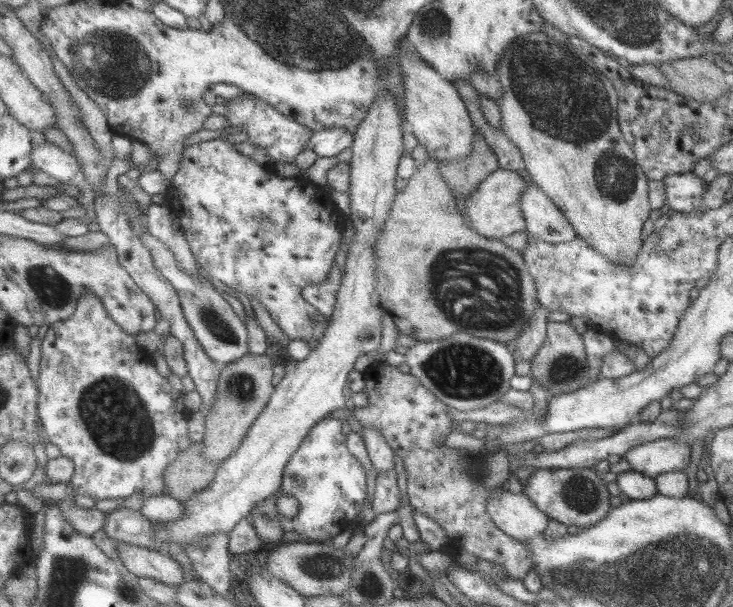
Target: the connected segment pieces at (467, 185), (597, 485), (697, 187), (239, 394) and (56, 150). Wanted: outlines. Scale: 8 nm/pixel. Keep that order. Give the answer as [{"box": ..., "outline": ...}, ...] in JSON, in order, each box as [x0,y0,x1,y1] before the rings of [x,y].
[{"box":[440,133,500,201],"outline":[[[477,133],[473,154],[459,161],[449,161],[440,165],[444,180],[453,190],[454,196],[462,195],[465,201],[470,200],[473,192],[488,179],[491,173],[500,168],[496,153],[485,140],[485,135]]]},{"box":[522,468,611,530],"outline":[[[588,468],[535,469],[522,486],[522,493],[529,496],[537,508],[548,515],[548,519],[555,520],[566,527],[575,525],[580,530],[601,521],[611,507],[609,505],[610,494],[606,489],[605,480],[601,479],[596,471],[592,472]]]},{"box":[662,171,708,214],"outline":[[[691,171],[665,176],[662,184],[669,210],[685,214],[703,210],[700,197],[708,183],[701,181]]]},{"box":[203,352,277,463],"outline":[[[250,352],[243,358],[223,366],[217,389],[217,403],[211,412],[206,414],[207,434],[203,443],[207,446],[205,447],[207,460],[222,463],[241,448],[245,437],[252,430],[253,423],[260,418],[276,391],[274,374],[277,369],[269,356]]]},{"box":[32,142,82,185],"outline":[[[51,142],[41,143],[32,152],[32,166],[59,181],[59,185],[82,180],[82,166],[74,152],[67,152]]]}]

